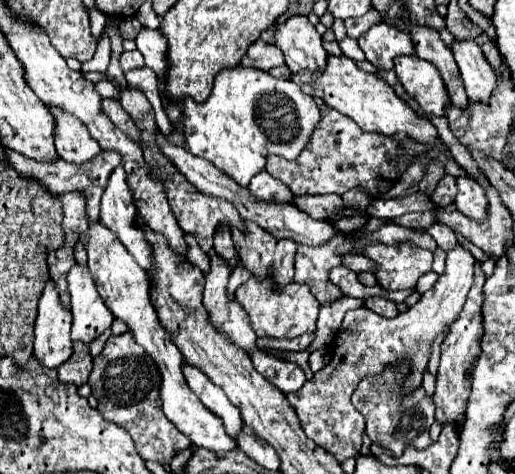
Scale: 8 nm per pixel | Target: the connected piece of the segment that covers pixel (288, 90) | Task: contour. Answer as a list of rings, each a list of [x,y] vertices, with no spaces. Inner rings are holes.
[[[244,66],[222,70],[216,76],[214,90],[206,102],[198,104],[196,100],[186,96],[182,100],[182,114],[184,114],[184,136],[190,152],[210,160],[216,168],[224,170],[240,186],[248,186],[250,178],[260,170],[264,170],[266,156],[270,154],[284,156],[286,160],[296,160],[296,156],[308,144],[312,130],[320,122],[320,112],[314,98],[304,94],[300,86],[296,86],[290,80],[274,78],[264,70],[244,68]]]

